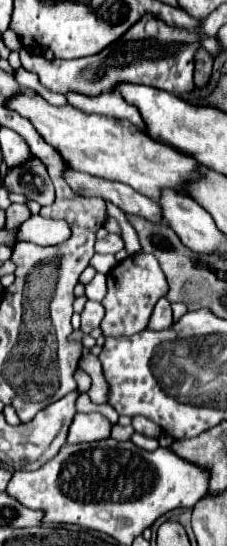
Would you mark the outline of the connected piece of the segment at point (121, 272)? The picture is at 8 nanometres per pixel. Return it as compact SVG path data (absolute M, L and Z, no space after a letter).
M137 253L117 263L107 273L107 295L101 301L105 307L105 317L101 323L103 337L127 337L143 331L147 327L155 303L167 293L167 289L167 279L153 255Z

